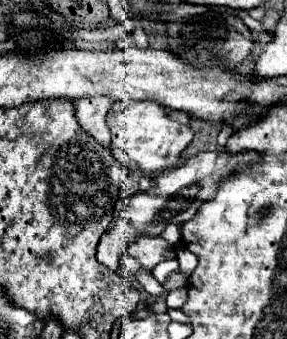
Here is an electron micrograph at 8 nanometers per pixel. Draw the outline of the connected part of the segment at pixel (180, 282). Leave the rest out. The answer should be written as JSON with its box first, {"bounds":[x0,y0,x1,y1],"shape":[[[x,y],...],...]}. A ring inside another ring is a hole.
{"bounds":[164,270,190,292],"shape":[[[176,270],[166,282],[164,282],[164,288],[168,290],[168,292],[172,292],[172,290],[180,290],[180,288],[186,288],[190,282],[188,282],[190,278],[184,274],[184,272],[180,272],[180,270]]]}

